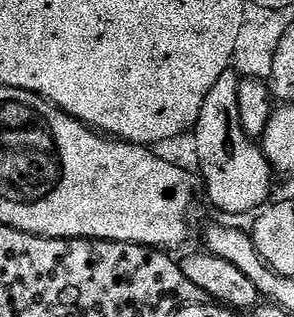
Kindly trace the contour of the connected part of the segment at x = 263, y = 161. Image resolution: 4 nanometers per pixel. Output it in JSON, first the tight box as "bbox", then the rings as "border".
{"bbox":[193,68,275,215],"border":[[[234,68],[225,70],[215,81],[214,88],[207,93],[207,98],[200,107],[199,121],[193,130],[195,137],[195,153],[201,171],[203,189],[205,187],[210,201],[227,215],[245,215],[251,211],[260,210],[269,200],[271,187],[275,176],[270,169],[270,163],[260,146],[244,132],[242,122],[239,121],[239,83],[241,77]]]}

